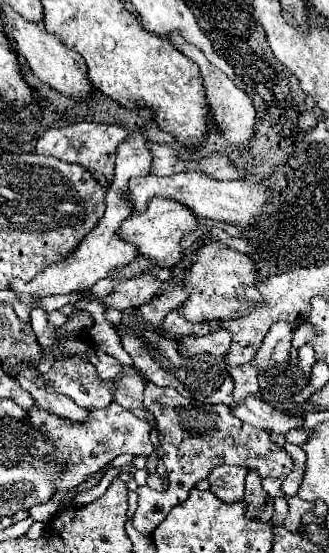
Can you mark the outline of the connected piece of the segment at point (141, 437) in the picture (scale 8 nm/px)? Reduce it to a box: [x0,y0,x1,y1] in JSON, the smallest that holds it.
[28,401,154,489]

